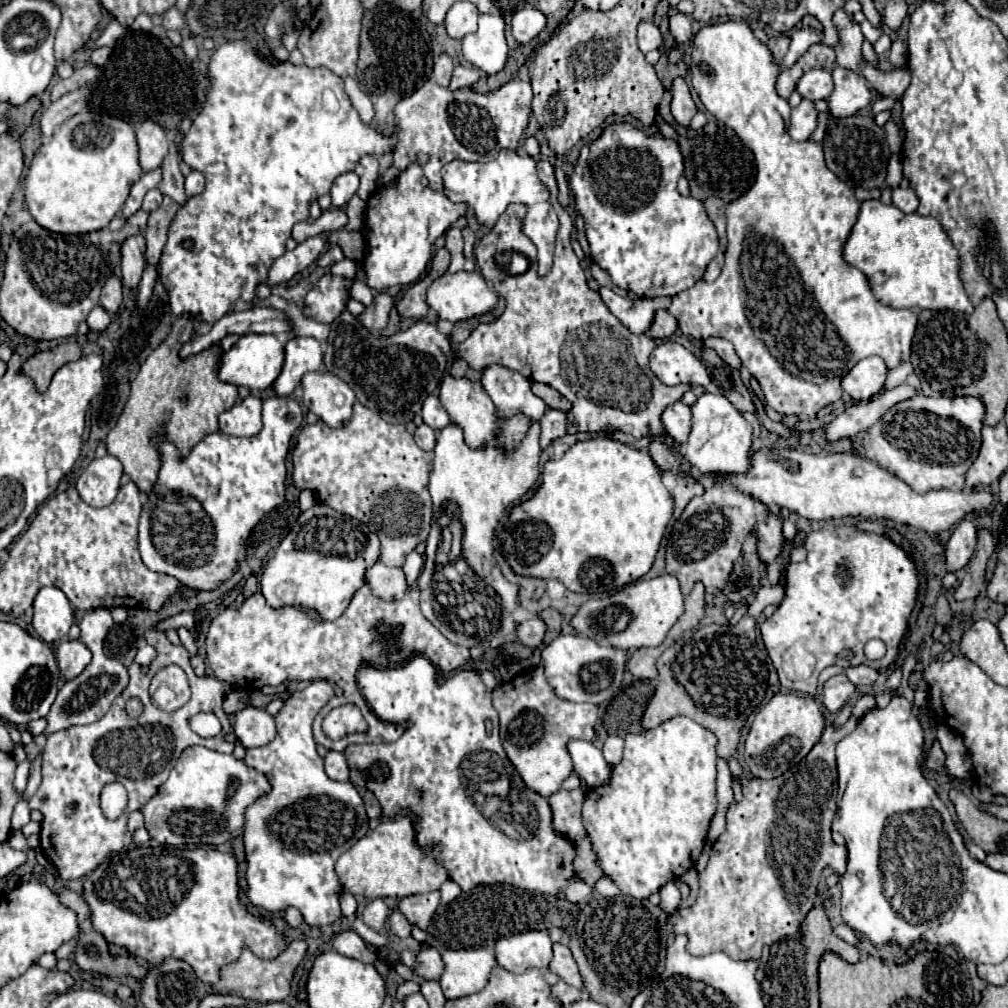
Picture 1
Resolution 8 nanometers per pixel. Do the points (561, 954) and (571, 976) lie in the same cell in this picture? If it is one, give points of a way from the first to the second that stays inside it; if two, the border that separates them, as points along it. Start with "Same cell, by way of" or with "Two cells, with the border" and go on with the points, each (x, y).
Same cell, by way of (562, 966)

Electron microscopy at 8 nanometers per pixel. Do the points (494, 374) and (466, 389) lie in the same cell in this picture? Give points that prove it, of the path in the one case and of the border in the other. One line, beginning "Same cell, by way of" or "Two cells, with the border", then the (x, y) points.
Two cells, with the border (481, 380), (485, 391), (493, 400), (493, 403), (495, 403), (499, 415), (512, 417), (515, 413), (523, 412), (532, 419), (532, 422)

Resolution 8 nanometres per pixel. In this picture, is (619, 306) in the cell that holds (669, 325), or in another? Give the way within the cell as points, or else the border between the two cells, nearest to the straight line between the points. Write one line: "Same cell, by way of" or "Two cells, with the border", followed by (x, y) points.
Two cells, with the border (647, 334), (649, 327), (651, 327), (651, 325), (653, 324), (655, 313), (658, 310)

